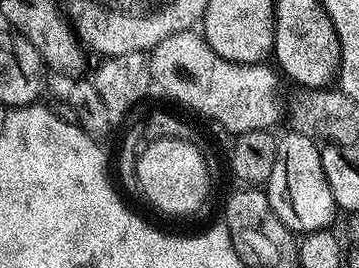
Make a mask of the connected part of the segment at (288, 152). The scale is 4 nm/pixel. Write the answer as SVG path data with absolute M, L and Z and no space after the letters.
M305 132L282 134L277 141L272 176L264 186L276 216L280 216L282 223L298 236L333 227L334 217L339 217L340 211L332 196L332 188L328 188L328 176L324 176L319 143Z

